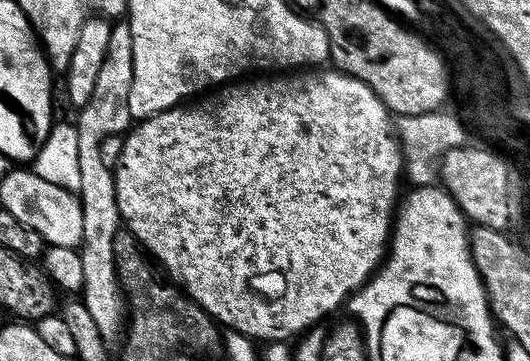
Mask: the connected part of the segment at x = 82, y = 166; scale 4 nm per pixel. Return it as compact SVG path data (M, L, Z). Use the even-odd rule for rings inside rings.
M121 20L121 23L116 23L113 26L113 31L111 32L111 40L107 43L107 56L103 56L103 68L99 68L99 77L95 80L95 92L91 92L91 100L87 100L85 106L80 107L79 113L81 114L78 118L75 118L75 125L78 130L79 138L79 173L80 173L80 189L79 197L81 199L81 207L83 208L83 218L84 218L84 234L83 240L79 247L79 268L81 264L81 278L85 281L85 295L83 295L83 301L85 306L91 312L92 318L95 320L95 324L99 324L99 332L104 336L106 343L113 344L113 341L117 337L122 337L123 331L126 329L127 322L127 299L125 292L122 289L121 281L117 278L117 256L115 254L115 240L118 234L122 233L123 223L121 221L121 213L119 212L119 200L115 196L115 180L113 179L113 170L102 163L102 157L99 153L99 146L102 144L103 140L107 139L107 136L112 134L122 134L124 135L126 131L130 129L131 123L134 121L131 116L131 108L129 107L129 97L131 96L131 88L133 87L133 41L131 40L131 28L129 27L128 21Z

